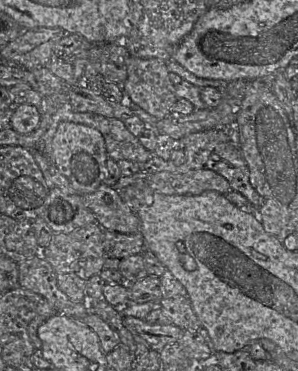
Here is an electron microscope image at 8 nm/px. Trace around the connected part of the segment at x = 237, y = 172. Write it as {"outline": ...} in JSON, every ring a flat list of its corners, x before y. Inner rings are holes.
{"outline":[[234,126,189,134,179,141,179,146,176,148,183,148,185,151,186,161,182,165,177,166,170,160,152,155,145,163,139,164,139,171,141,170,144,173,185,173,197,169,212,170,225,178,233,191,243,195,257,209,263,204,265,199,259,195,250,183,249,171,239,148,238,131]]}

